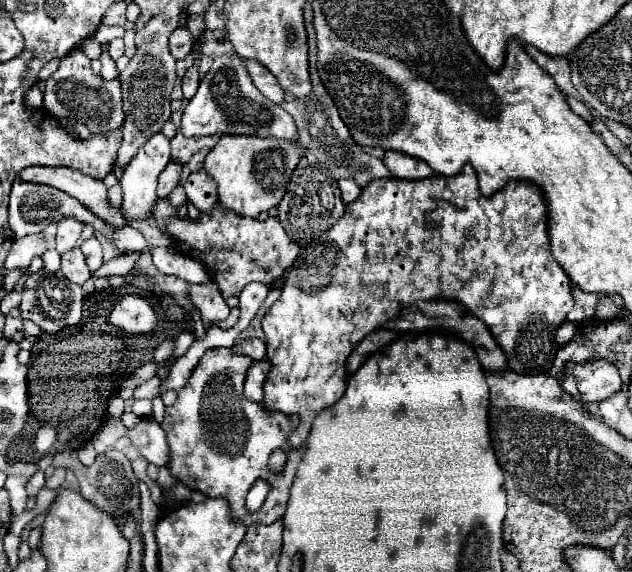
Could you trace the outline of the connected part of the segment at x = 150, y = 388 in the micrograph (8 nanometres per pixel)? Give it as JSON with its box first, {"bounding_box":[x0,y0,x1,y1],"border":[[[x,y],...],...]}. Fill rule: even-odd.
{"bounding_box":[133,376,161,399],"border":[[[155,376],[137,387],[133,392],[134,399],[153,399],[158,396],[161,380]]]}

